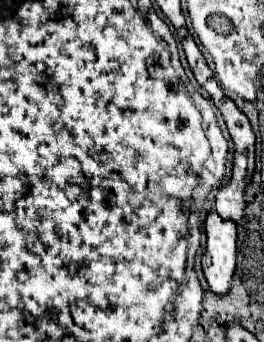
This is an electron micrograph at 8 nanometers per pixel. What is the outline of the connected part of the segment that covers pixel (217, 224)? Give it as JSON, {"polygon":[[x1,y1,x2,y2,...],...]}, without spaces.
{"polygon":[[215,211,205,221,207,251,203,253,203,271,209,289,217,295,227,295,233,285,237,265,237,227,233,221,223,221]]}

